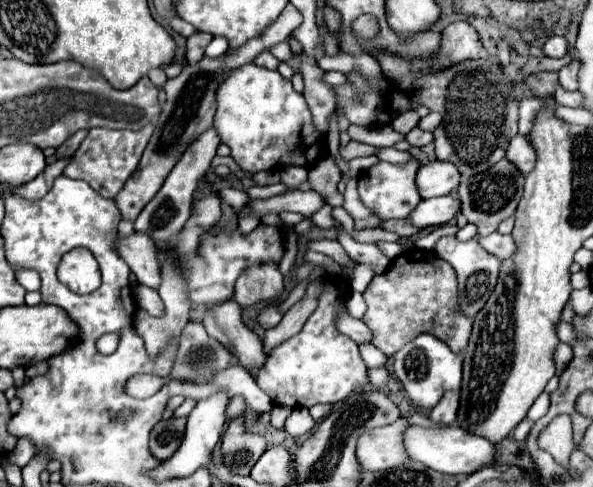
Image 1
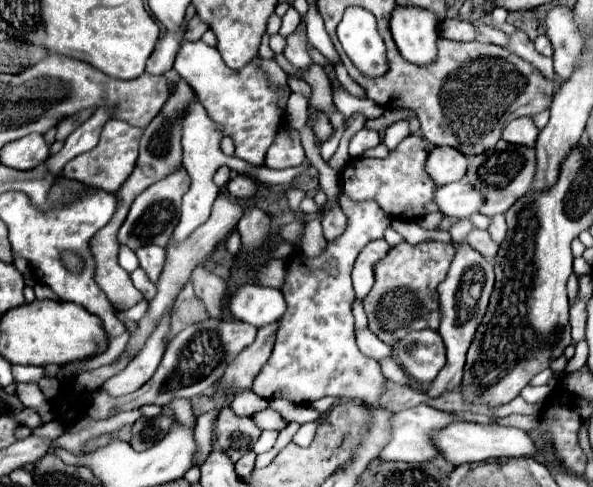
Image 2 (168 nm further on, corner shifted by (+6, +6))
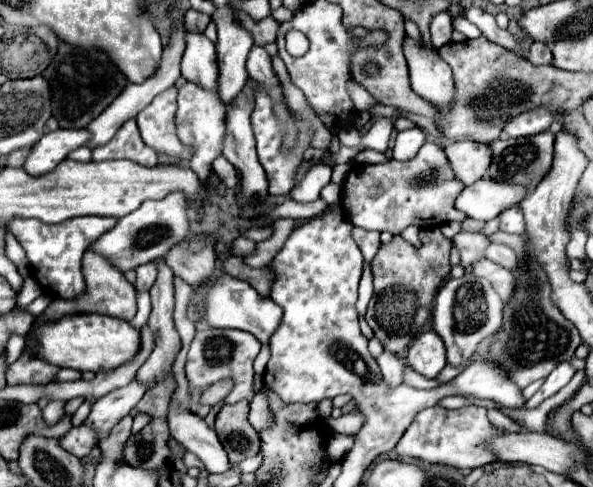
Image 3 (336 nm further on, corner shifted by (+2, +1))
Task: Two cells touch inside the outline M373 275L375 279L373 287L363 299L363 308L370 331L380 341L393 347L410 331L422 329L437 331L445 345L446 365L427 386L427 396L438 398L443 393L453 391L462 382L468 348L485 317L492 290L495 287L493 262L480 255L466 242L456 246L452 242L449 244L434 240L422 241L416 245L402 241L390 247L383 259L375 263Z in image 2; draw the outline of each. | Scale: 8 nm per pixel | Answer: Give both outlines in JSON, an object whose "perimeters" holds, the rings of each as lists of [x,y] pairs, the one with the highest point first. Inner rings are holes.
{"perimeters":[[[[431,240],[411,245],[402,241],[390,247],[383,259],[375,263],[375,281],[363,299],[363,308],[368,328],[380,341],[394,347],[410,331],[439,329],[441,313],[437,287],[448,276],[455,254],[456,245],[452,242]]],[[[466,242],[456,246],[456,254],[450,270],[448,270],[448,276],[437,287],[441,313],[441,321],[437,332],[445,345],[446,365],[438,372],[434,381],[427,386],[427,396],[438,398],[441,394],[453,391],[458,384],[461,384],[468,348],[485,317],[494,287],[493,262],[480,255]]]]}

